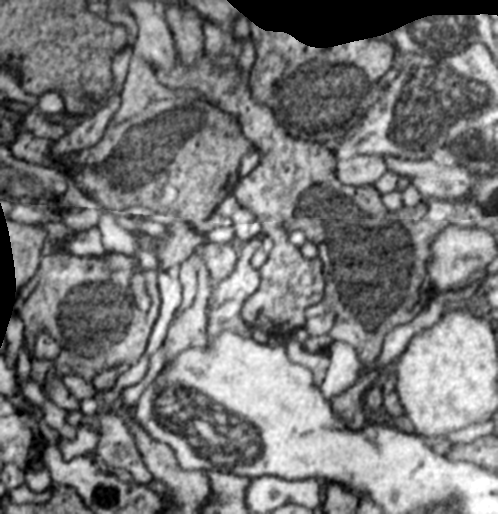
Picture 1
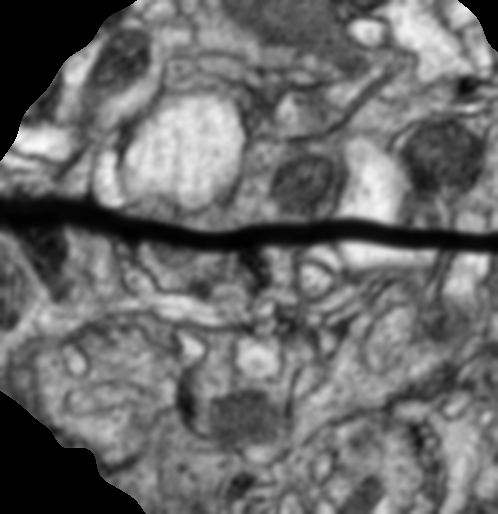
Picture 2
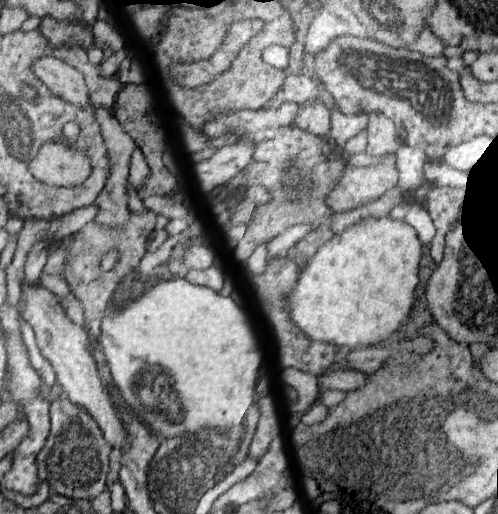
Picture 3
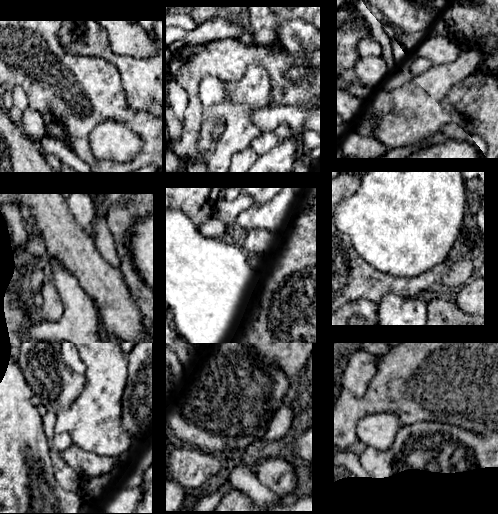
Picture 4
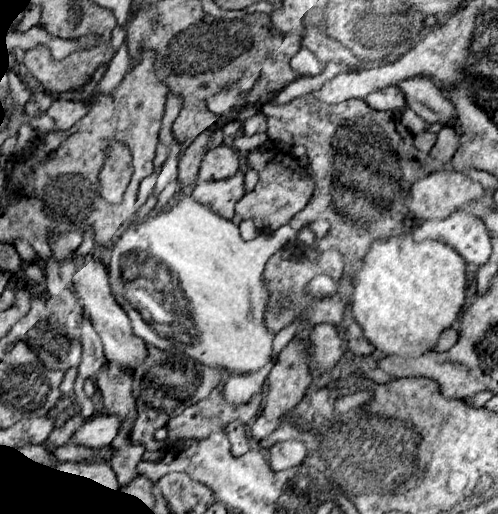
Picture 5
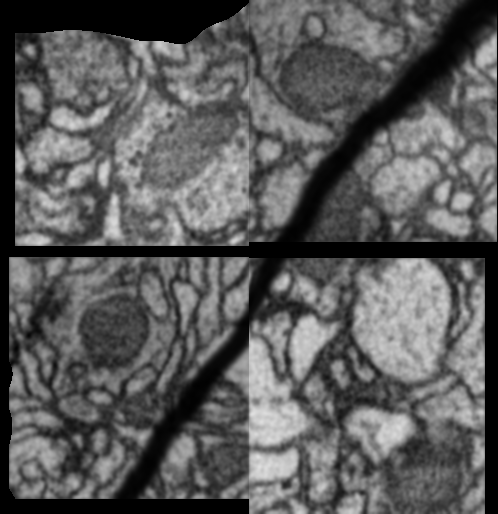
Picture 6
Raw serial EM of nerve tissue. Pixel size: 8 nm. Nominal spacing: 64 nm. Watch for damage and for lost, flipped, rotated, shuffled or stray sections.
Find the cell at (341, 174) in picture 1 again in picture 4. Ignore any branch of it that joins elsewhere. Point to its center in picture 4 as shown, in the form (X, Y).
(372, 72)

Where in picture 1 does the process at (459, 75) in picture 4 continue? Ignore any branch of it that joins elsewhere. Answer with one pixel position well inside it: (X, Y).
(458, 252)

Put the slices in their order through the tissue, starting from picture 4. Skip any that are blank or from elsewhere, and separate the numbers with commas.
4, 3, 2, 5, 6, 1

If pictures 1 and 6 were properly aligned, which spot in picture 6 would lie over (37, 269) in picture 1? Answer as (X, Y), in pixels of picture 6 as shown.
(50, 289)

